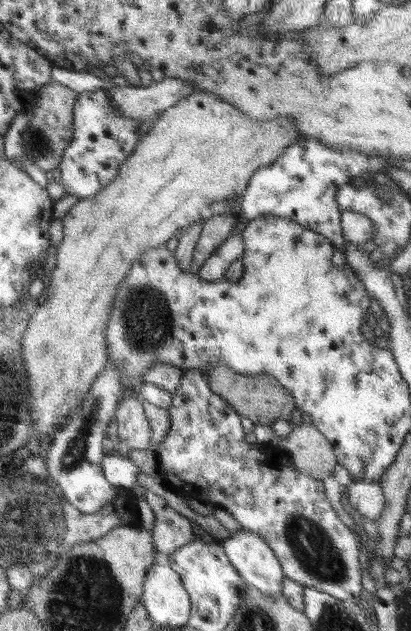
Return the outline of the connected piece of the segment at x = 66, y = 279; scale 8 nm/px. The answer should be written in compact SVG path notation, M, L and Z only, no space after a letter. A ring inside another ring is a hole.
M197 91L187 98L183 98L176 102L171 108L164 111L162 115L153 123L153 127L143 135L138 146L133 150L131 157L124 162L120 168L119 175L114 182L111 182L105 189L99 190L95 196L79 199L63 216L63 240L57 247L55 258L57 263L53 268L49 286L47 286L48 298L39 304L39 309L29 316L27 328L23 333L23 343L21 343L21 358L25 362L27 368L27 380L29 380L29 390L31 390L31 420L33 420L33 430L37 430L41 436L52 436L67 422L67 418L75 411L75 408L83 402L87 392L91 390L91 384L97 380L97 376L103 372L108 364L109 352L107 352L107 344L105 344L105 325L109 319L109 311L111 311L111 303L115 297L117 286L125 279L127 272L131 269L133 261L139 259L139 255L149 248L157 248L166 246L167 241L178 236L191 223L195 223L200 218L206 215L208 207L211 203L221 202L233 193L243 194L251 176L259 169L265 166L270 166L283 153L283 150L293 143L299 142L299 131L295 127L295 123L289 117L277 117L270 121L262 121L259 119L251 119L247 117L243 111L237 107L227 103L225 99L207 93L207 91Z

